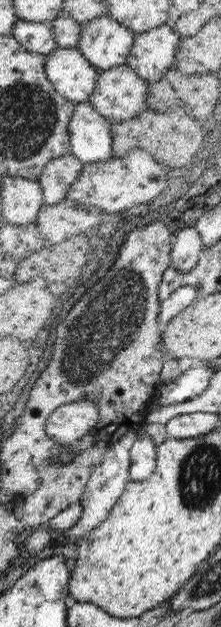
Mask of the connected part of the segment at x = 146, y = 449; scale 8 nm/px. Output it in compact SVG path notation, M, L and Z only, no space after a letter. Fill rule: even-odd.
M143 429L137 433L135 439L136 441L130 448L130 481L143 481L155 472L158 446Z

